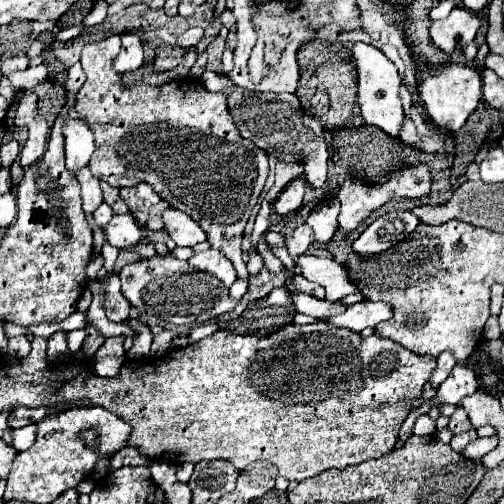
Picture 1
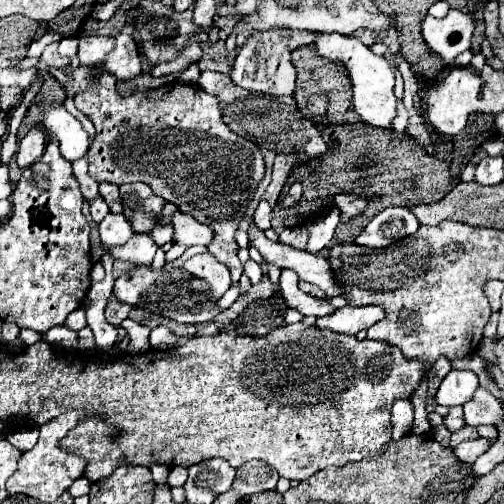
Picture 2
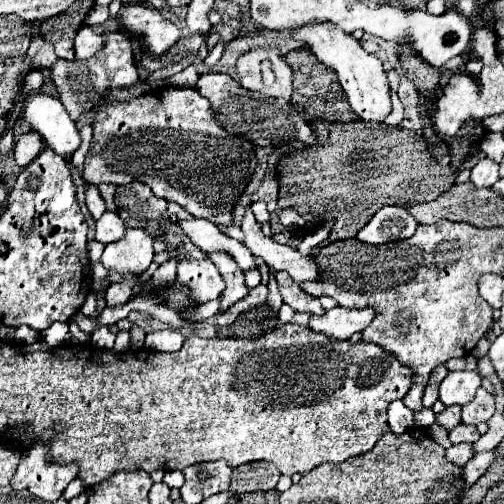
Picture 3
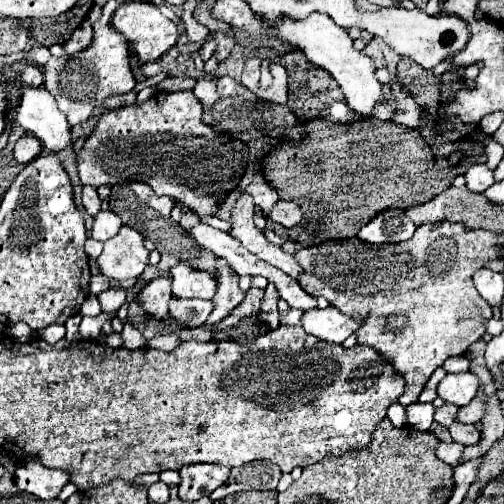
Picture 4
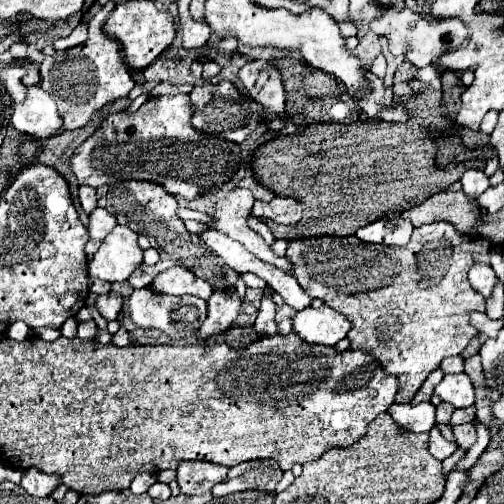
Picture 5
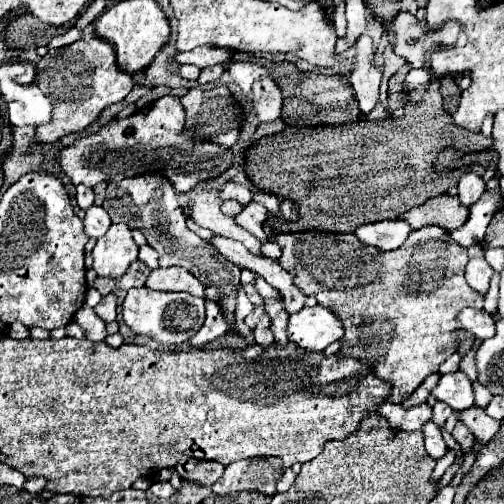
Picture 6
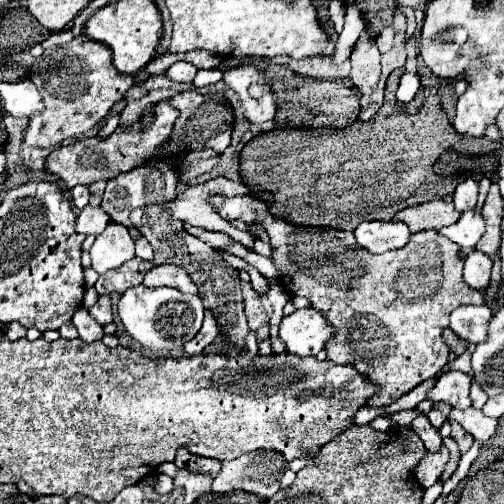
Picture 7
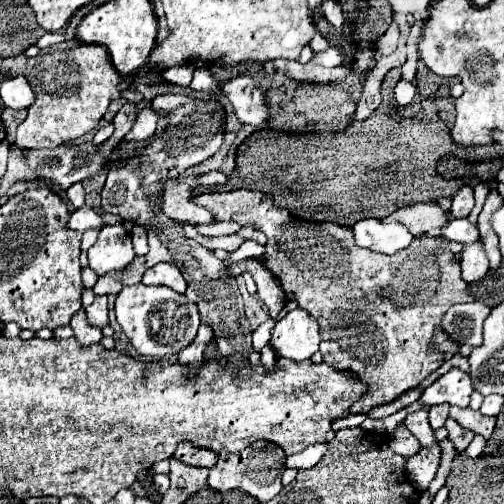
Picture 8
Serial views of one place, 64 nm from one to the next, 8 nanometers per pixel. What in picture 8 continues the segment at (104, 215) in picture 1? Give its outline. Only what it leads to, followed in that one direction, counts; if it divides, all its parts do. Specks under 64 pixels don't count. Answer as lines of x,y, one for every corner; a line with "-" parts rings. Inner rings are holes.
74,184
72,188
68,188
66,196
68,196
68,200
70,200
70,204
74,208
80,208
84,204
84,188
82,188
82,184

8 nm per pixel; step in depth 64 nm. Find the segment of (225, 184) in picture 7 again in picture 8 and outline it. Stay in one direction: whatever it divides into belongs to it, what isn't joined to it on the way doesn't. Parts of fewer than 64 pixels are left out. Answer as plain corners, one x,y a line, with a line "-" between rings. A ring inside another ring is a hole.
206,172
198,176
176,176
164,182
160,210
178,222
192,222
192,224
208,224
214,222
212,214
196,204
192,204
192,190
200,184
224,184
226,176
222,172

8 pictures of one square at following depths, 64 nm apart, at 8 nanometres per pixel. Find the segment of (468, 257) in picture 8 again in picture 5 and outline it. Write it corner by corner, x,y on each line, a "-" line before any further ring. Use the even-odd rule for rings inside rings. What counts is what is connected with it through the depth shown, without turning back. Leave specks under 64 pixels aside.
474,262
468,272
468,282
476,292
480,292
484,298
488,298
492,294
494,284
496,284
496,274
488,264

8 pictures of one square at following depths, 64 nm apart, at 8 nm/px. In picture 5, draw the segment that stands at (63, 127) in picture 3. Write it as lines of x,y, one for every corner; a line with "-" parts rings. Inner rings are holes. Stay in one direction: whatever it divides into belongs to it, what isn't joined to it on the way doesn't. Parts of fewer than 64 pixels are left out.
14,80
6,82
6,92
12,98
10,122
18,132
26,132
36,138
48,138
58,132
60,116
56,102
38,84
24,86
20,80

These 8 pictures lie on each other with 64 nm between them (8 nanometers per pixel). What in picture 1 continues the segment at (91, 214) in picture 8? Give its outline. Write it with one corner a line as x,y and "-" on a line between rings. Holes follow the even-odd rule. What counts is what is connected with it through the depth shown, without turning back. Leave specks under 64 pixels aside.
130,214
112,216
112,220
104,226
104,236
112,246
120,250
128,248
130,244
136,244
136,240
142,237
149,237
155,243
165,243
170,237
164,229
152,231
147,228
145,230
138,228

